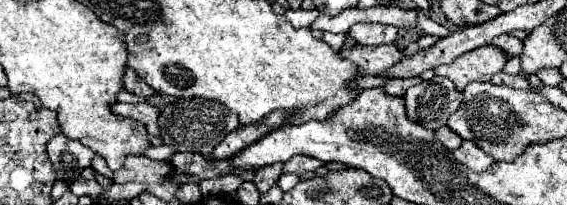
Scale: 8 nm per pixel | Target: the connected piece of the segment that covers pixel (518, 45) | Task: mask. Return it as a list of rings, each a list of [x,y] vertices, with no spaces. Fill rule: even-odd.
[[[502,34],[496,40],[492,40],[492,44],[502,48],[508,56],[518,56],[522,52],[522,40],[512,36],[512,34]]]

